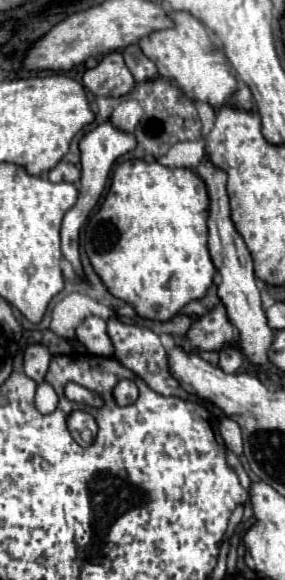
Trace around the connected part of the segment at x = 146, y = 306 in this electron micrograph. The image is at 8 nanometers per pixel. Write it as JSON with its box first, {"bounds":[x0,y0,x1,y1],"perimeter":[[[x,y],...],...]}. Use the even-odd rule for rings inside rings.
{"bounds":[85,161,217,321],"perimeter":[[[123,161],[113,171],[105,201],[87,221],[85,251],[95,273],[115,297],[133,305],[141,317],[167,321],[175,317],[189,301],[203,299],[217,273],[207,249],[207,217],[209,195],[197,173],[191,169],[171,169],[157,161]]]}

